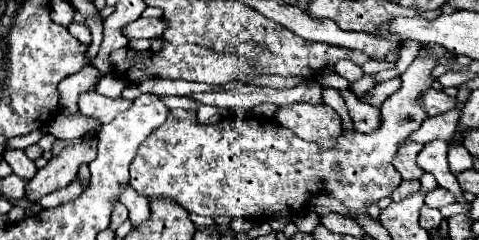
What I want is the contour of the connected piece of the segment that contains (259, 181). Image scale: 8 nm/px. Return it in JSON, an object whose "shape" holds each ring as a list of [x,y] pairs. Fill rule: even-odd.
{"shape":[[[422,46],[416,60],[408,66],[408,70],[400,76],[402,86],[382,104],[382,126],[372,134],[342,134],[338,138],[338,144],[328,150],[320,144],[306,142],[298,136],[294,136],[288,128],[282,128],[272,118],[262,116],[234,116],[220,120],[216,124],[200,124],[196,118],[196,112],[176,108],[170,110],[168,120],[152,132],[150,138],[146,138],[138,154],[134,156],[130,164],[130,186],[152,198],[168,196],[180,206],[184,206],[188,212],[200,214],[200,216],[222,216],[228,214],[232,218],[248,218],[252,222],[266,222],[278,214],[290,214],[296,210],[302,210],[308,206],[308,200],[320,192],[326,192],[340,200],[350,214],[366,214],[368,204],[378,202],[384,196],[390,196],[394,188],[402,182],[400,174],[392,166],[392,158],[398,152],[398,144],[404,142],[414,130],[420,128],[420,124],[428,118],[426,108],[418,104],[420,92],[426,92],[426,88],[432,88],[434,76],[432,70],[438,64],[438,56],[442,56],[446,48]]]}

